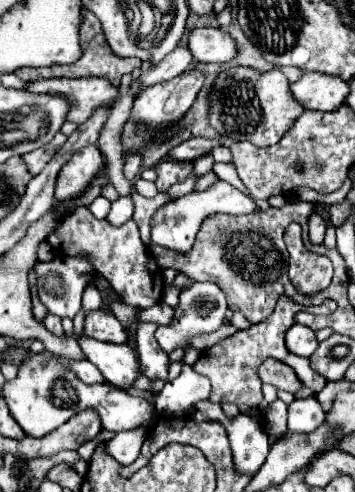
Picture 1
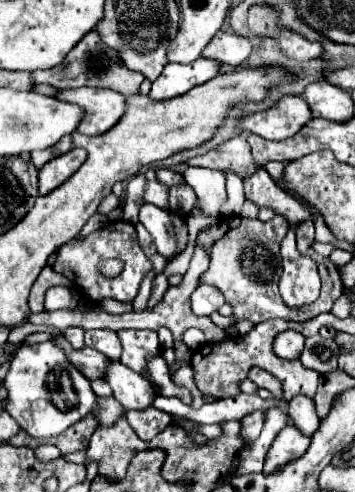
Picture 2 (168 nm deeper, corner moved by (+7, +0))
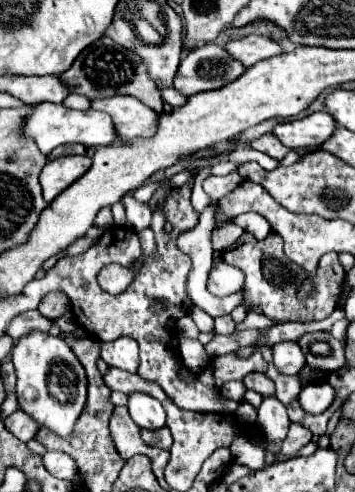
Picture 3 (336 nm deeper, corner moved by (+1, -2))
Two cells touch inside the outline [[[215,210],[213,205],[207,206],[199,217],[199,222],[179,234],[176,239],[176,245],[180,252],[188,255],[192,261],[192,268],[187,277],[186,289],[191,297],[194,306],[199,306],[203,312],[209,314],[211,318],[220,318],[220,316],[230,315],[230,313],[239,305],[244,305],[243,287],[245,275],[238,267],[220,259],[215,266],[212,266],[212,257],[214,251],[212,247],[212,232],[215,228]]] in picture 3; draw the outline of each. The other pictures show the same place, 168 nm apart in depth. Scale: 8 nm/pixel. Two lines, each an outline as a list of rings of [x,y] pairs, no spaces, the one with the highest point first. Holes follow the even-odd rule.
[[[209,205],[201,212],[199,222],[194,226],[194,228],[181,232],[179,237],[176,239],[178,250],[188,255],[192,261],[192,268],[191,271],[189,271],[186,282],[188,295],[191,297],[194,306],[199,306],[203,312],[209,314],[213,319],[220,318],[220,316],[230,315],[237,306],[244,305],[243,291],[236,292],[236,294],[232,294],[229,297],[218,298],[210,294],[207,290],[206,284],[209,272],[212,268],[212,257],[214,256],[212,232],[215,228],[215,220],[215,210],[213,205]]]
[[[220,259],[208,275],[207,290],[215,297],[229,297],[243,290],[245,275],[238,267]]]

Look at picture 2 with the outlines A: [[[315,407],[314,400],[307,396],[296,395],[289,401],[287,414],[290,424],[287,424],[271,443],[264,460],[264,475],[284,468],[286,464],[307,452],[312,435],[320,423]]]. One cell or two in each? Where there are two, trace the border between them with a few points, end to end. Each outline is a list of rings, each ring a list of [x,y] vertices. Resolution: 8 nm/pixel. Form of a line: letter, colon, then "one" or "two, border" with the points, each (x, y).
A: two, border (290, 423), (299, 431), (311, 437)

